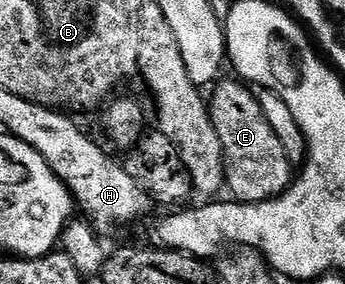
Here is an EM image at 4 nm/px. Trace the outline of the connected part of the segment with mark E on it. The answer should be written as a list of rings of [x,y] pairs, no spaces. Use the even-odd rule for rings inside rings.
[[[240,80],[216,82],[213,98],[208,98],[209,114],[225,156],[225,184],[232,200],[250,205],[272,201],[284,193],[295,180],[295,168],[288,161],[283,144],[268,123],[252,88]]]

